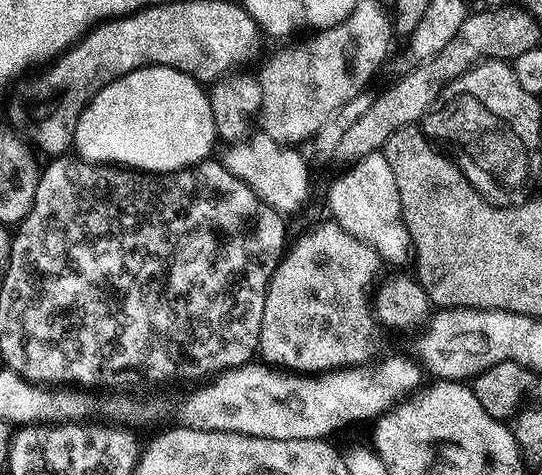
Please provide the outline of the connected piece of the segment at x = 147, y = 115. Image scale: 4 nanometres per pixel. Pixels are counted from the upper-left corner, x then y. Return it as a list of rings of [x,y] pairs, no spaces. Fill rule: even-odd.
[[[161,65],[135,69],[99,89],[84,106],[76,120],[76,130],[70,134],[70,141],[76,144],[75,152],[85,161],[117,164],[140,169],[143,173],[173,173],[209,160],[213,156],[212,143],[217,142],[217,139],[214,115],[210,111],[205,86],[182,71]]]

